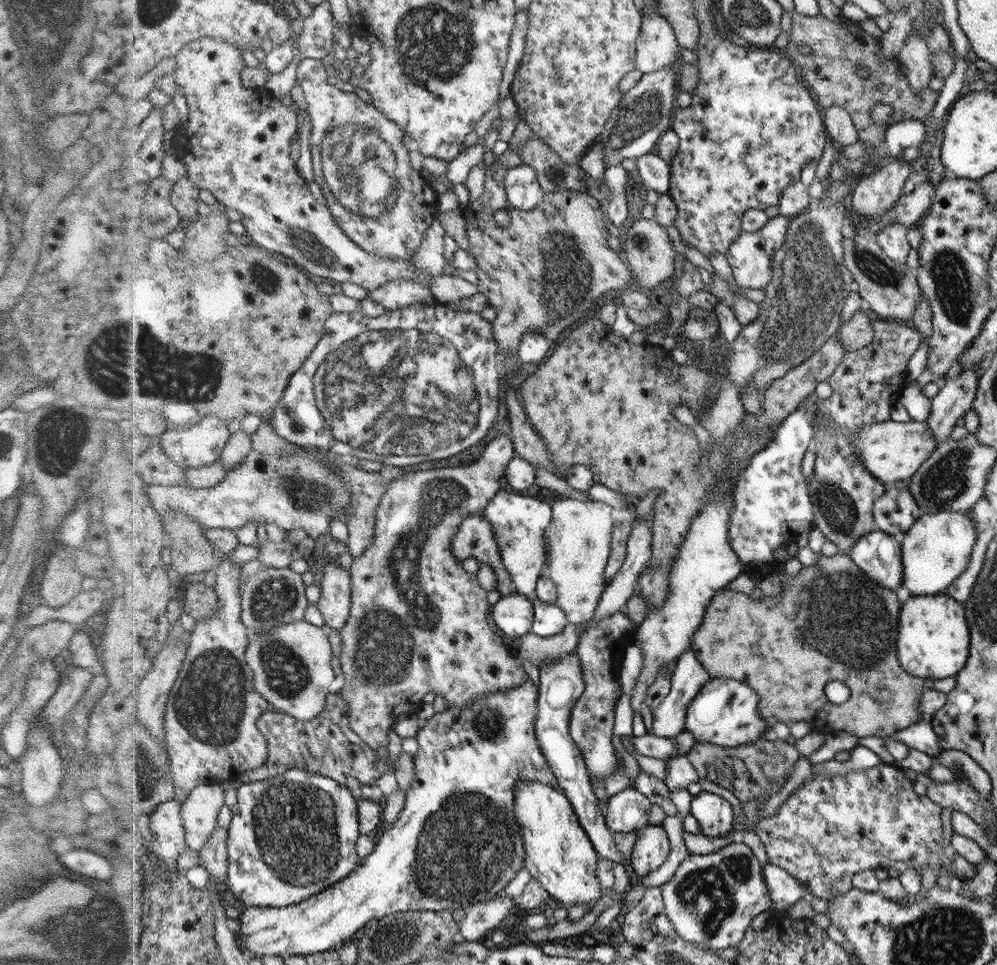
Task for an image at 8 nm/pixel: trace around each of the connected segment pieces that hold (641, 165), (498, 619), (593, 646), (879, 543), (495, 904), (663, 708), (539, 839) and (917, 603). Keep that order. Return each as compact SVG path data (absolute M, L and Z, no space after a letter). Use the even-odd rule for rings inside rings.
M646 153L637 158L636 168L643 184L660 194L669 190L670 165L656 153Z
M520 593L501 596L492 609L492 620L508 638L524 636L534 624L533 604Z
M624 611L617 612L604 620L591 622L580 636L576 652L579 654L581 673L584 677L585 689L575 702L569 720L569 733L578 745L590 780L608 778L617 771L620 764L618 752L612 745L612 729L615 722L615 704L621 695L619 671L623 649L630 644L636 635L631 620Z
M874 530L855 542L849 556L867 576L890 590L901 589L903 578L902 541Z
M505 890L488 902L477 902L468 909L452 911L454 920L458 921L458 931L468 942L476 942L492 933L508 917L514 898L508 898Z
M693 646L680 654L671 676L670 692L653 715L654 735L672 738L684 731L688 705L710 679L711 675L700 664Z
M518 780L515 790L516 820L523 830L525 867L551 895L551 901L568 911L576 904L594 908L602 896L602 885L596 876L596 852L588 842L587 832L578 824L570 799L544 783Z
M945 592L930 596L913 596L906 598L903 606L904 614L900 613L900 662L904 662L904 666L908 666L908 670L912 670L912 674L920 674L920 678L931 678L933 681L956 676L966 665L969 655L970 646L970 629L966 617L966 607L963 603L958 602L955 598L948 596Z

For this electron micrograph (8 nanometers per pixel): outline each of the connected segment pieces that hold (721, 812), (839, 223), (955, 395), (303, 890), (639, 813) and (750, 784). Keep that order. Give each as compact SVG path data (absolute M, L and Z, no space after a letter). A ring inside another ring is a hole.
M702 791L697 796L693 796L690 812L701 828L700 836L716 839L734 834L729 833L734 827L732 806L730 802L726 802L716 794Z
M856 178L828 180L824 196L815 203L811 202L806 210L789 220L785 241L773 254L772 278L764 288L766 296L759 305L760 315L754 323L742 327L733 343L734 354L727 356L728 374L725 378L739 386L740 394L744 393L747 383L755 383L760 390L769 389L778 378L784 378L790 370L804 364L814 353L827 345L828 341L836 339L836 334L840 334L845 322L842 310L852 290L852 282L855 281L845 262L842 226L844 226L845 203L849 201L850 190L854 188L856 181Z
M976 363L964 369L958 377L940 383L938 393L931 399L931 409L925 421L938 443L944 443L951 437L958 418L971 409L980 382L979 368L980 364Z
M292 768L284 775L256 783L245 784L238 790L239 802L233 807L234 821L230 833L230 866L229 879L226 884L233 891L235 898L243 901L248 907L286 907L299 905L301 902L315 897L323 890L330 889L336 883L346 880L352 873L359 869L362 858L358 853L358 842L363 836L360 823L360 800L358 792L348 789L346 785L337 782L334 778L316 773L310 773L305 768Z
M628 788L617 793L607 802L605 825L610 832L642 830L650 818L650 799L646 795Z
M765 735L757 738L754 742L736 748L696 742L686 755L696 774L698 774L698 778L710 780L719 787L729 790L735 797L738 797L742 804L750 802L750 800L759 800L761 804L756 812L756 816L759 816L760 811L768 802L768 798L772 794L779 792L784 784L788 782L794 764L796 764L801 754L794 745L772 737L772 735ZM712 756L716 760L720 760L720 764L722 764L722 761L727 761L730 767L724 770L712 770L710 768Z

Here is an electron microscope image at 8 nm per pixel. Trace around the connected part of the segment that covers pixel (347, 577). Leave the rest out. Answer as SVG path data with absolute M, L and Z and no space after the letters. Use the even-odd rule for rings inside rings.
M327 562L321 571L322 597L318 602L324 613L327 628L341 630L348 624L353 611L353 578L352 572L339 564Z

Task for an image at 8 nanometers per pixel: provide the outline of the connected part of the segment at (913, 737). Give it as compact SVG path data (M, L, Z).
M930 719L921 720L904 730L897 730L891 734L898 742L902 742L909 748L920 750L929 756L938 756L944 750L943 744L939 742L939 738L935 735Z

